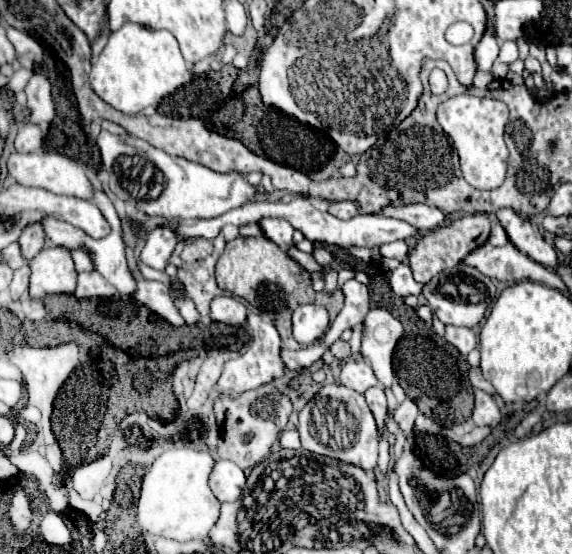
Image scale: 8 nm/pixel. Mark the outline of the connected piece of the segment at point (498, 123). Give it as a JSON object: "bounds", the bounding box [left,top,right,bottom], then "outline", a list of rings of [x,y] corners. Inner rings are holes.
{"bounds":[437,96,509,190],"outline":[[[453,96],[438,107],[437,120],[443,130],[455,140],[463,178],[477,190],[493,190],[503,184],[507,170],[507,146],[503,140],[509,110],[499,100],[475,98],[475,96]],[[487,106],[495,110],[487,112]]]}

